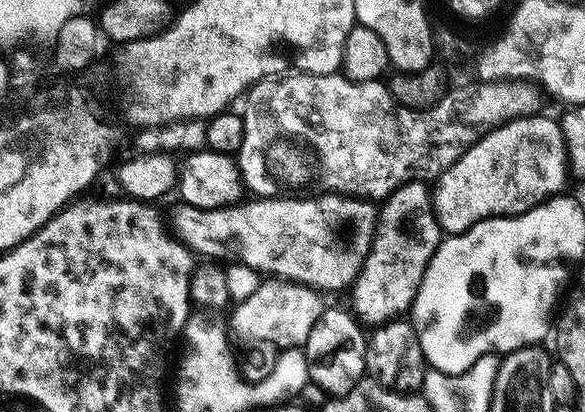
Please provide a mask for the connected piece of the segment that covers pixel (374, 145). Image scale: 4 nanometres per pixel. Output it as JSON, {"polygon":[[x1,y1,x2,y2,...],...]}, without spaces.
{"polygon":[[288,73,283,77,261,79,246,92,248,104,242,108,244,136,238,152,240,181,256,197,280,197,285,193,296,193,299,187,317,183,324,193,343,193,367,197,372,201,383,201,398,190,402,184,413,181,432,181,462,153,468,150,481,135,508,123,511,119,525,119,527,115,541,110,537,88,522,81,484,81,484,91,476,95,476,119,464,123,456,119,456,111,436,111,436,115,425,115,423,111,412,111,394,101,387,86,380,81,356,83,344,74,306,75]]}

